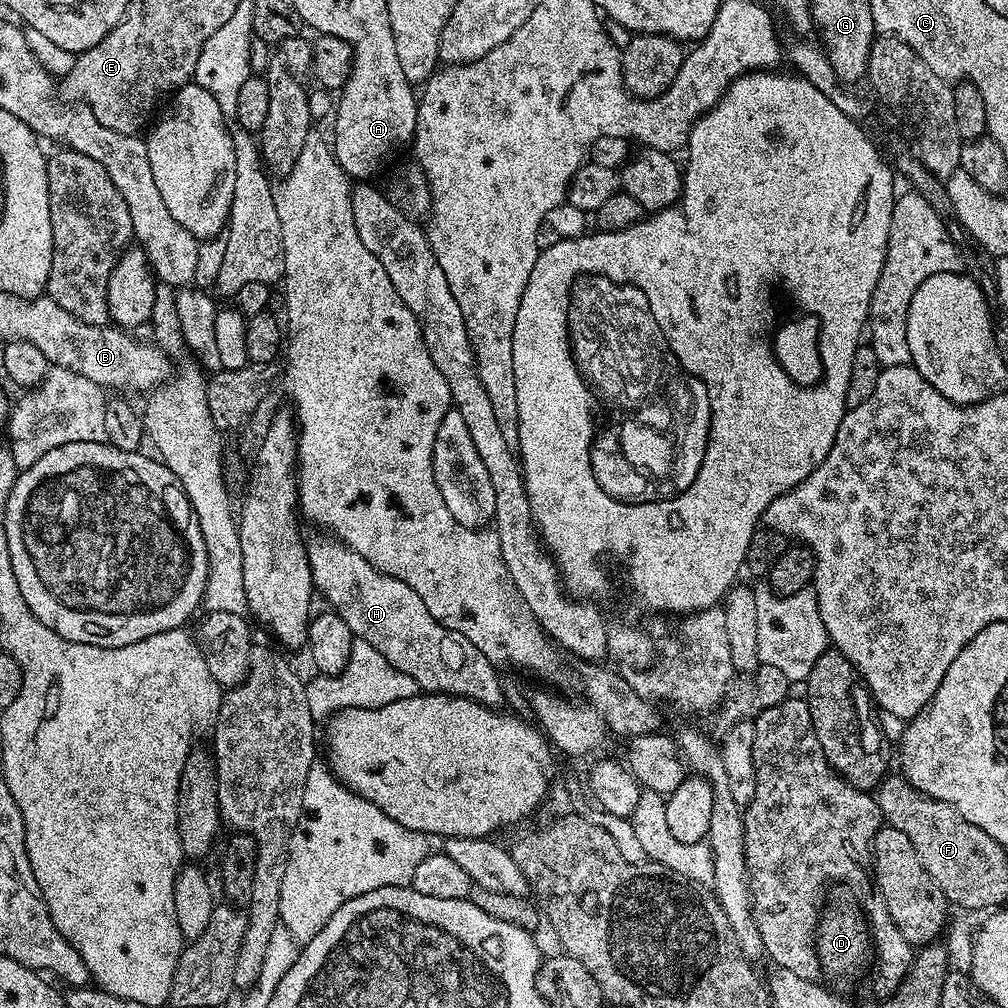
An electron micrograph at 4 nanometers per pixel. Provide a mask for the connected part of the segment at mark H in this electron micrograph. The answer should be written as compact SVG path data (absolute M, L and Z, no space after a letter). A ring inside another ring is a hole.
M309 535L306 540L312 587L319 595L320 592L324 595L324 600L328 603L325 605L337 612L346 626L350 626L355 639L370 642L370 646L377 648L386 662L402 670L402 674L410 674L410 678L414 678L418 688L425 693L465 696L467 700L484 704L493 710L503 705L500 704L504 700L504 688L500 685L501 673L495 664L488 661L486 654L482 654L482 650L478 650L478 646L470 642L470 638L462 638L462 634L442 626L434 618L434 614L426 610L426 602L422 602L422 598L414 594L414 590L410 590L406 582L378 571L369 557L358 554L353 548L347 548L331 535L320 535L324 536Z

